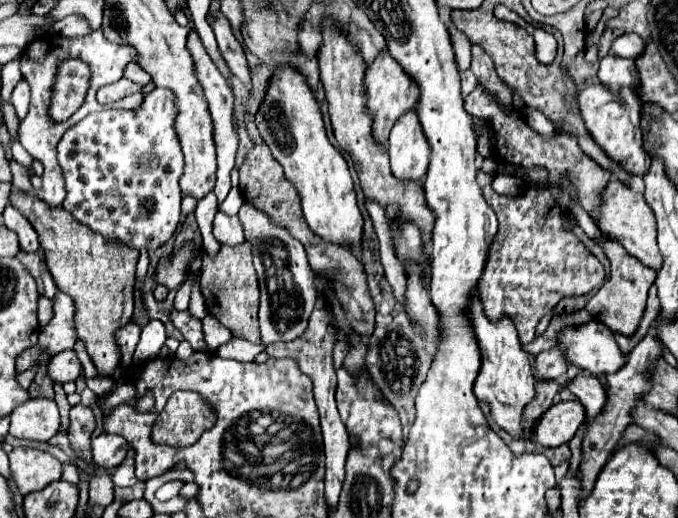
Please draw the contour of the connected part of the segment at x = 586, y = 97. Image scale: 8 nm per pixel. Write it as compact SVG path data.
M591 85L577 95L577 105L585 129L589 131L593 141L607 153L609 159L619 163L619 167L631 177L645 175L649 171L651 157L643 151L643 137L639 129L641 101L631 89L623 89L621 95L611 95L611 91L607 91L603 85Z

